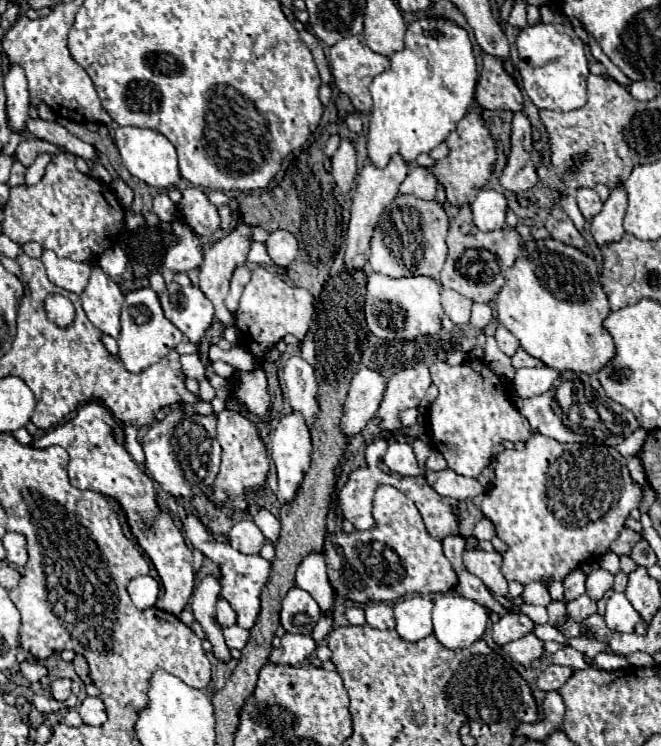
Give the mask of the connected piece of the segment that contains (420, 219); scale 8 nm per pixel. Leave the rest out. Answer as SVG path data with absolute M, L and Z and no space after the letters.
M398 194L382 212L370 244L370 268L374 272L400 276L430 276L438 282L438 274L446 260L446 234L450 220L436 200L422 200Z

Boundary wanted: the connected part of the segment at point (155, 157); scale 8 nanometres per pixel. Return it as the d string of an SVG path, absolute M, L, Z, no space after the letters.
M124 126L116 130L114 144L118 146L118 152L122 156L122 164L128 168L128 172L142 182L156 186L156 188L172 188L180 182L178 172L178 160L176 160L176 148L164 138L162 134L148 130L148 128L136 128L136 126Z

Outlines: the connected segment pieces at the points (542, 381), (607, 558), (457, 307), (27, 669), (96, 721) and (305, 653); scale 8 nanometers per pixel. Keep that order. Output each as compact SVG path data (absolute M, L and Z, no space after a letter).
M548 366L520 368L520 370L516 370L514 386L522 398L532 398L532 396L540 396L540 394L548 392L552 382L558 376L560 376L560 372L554 368L548 368Z
M606 552L602 558L600 558L600 566L612 574L618 574L620 572L620 562L618 562L618 556L614 552Z
M442 290L442 308L454 324L468 324L472 302L454 290Z
M26 660L20 664L22 666L22 674L30 680L30 682L38 682L40 678L44 678L48 672L44 668L42 662L34 662L34 660Z
M84 698L80 706L76 706L80 718L84 720L84 724L90 726L102 726L106 722L106 710L100 698Z
M284 634L280 648L274 648L270 652L270 662L280 666L298 666L304 660L308 660L316 650L316 644L310 636L300 634Z

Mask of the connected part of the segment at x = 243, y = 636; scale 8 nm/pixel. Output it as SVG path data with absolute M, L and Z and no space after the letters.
M230 626L230 628L224 628L224 638L226 638L226 646L232 650L232 648L236 648L236 650L242 650L244 648L244 644L248 642L248 630L244 630L244 628L240 628L240 626Z

